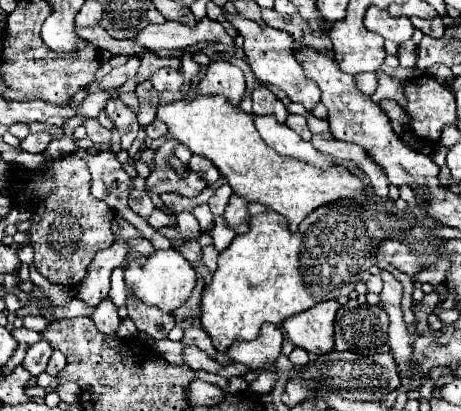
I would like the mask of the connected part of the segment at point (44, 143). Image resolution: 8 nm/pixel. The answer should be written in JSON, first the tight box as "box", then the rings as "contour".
{"box":[20,131,52,153],"contour":[[[40,131],[40,133],[30,133],[26,139],[22,139],[20,149],[28,151],[28,153],[42,153],[52,141],[52,135],[48,131]]]}

